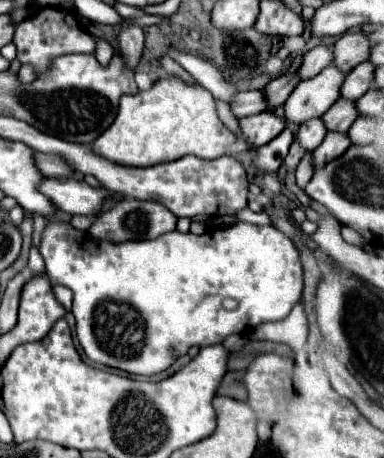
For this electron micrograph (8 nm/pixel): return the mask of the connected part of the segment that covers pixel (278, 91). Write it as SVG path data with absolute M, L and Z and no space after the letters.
M290 72L290 74L282 74L274 80L270 80L270 84L264 88L264 92L268 94L268 102L270 102L270 108L274 106L280 106L288 100L288 96L292 94L292 90L298 86L300 82L300 76L298 72Z

